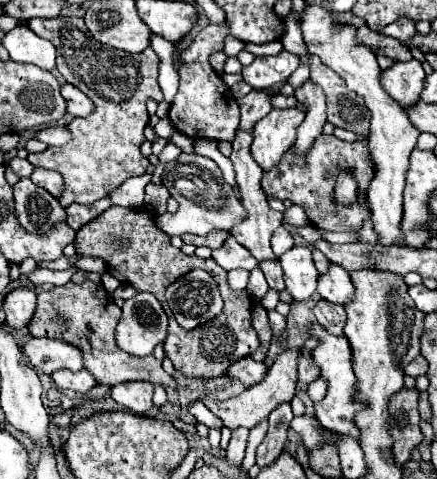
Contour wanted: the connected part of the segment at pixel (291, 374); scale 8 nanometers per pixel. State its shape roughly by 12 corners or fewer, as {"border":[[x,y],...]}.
{"border":[[299,349],[227,401],[201,399],[229,429],[253,429],[295,397]]}

